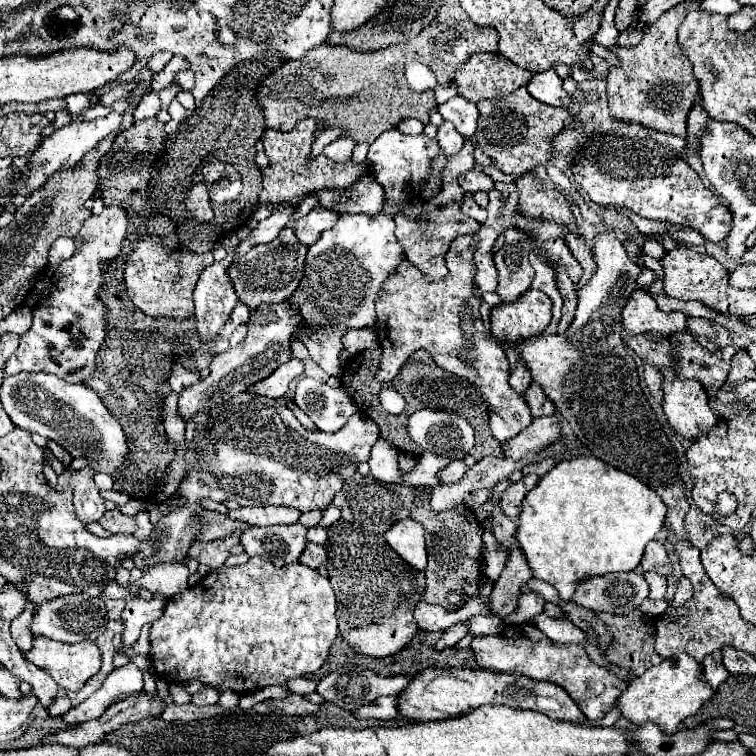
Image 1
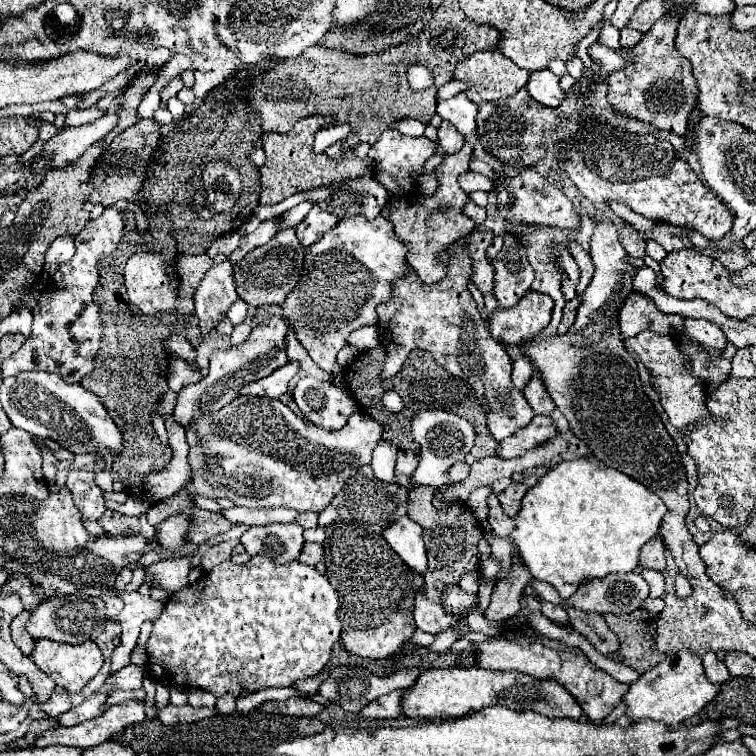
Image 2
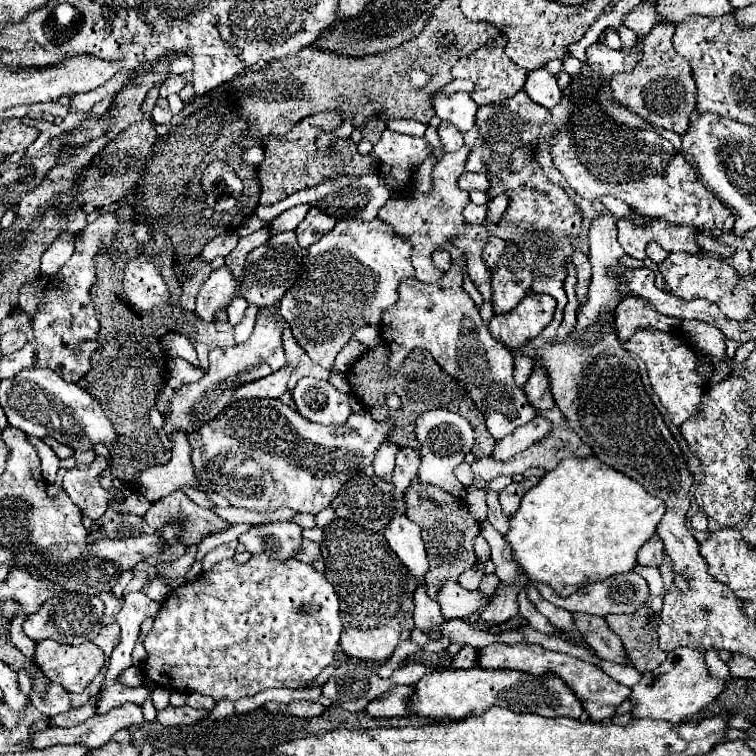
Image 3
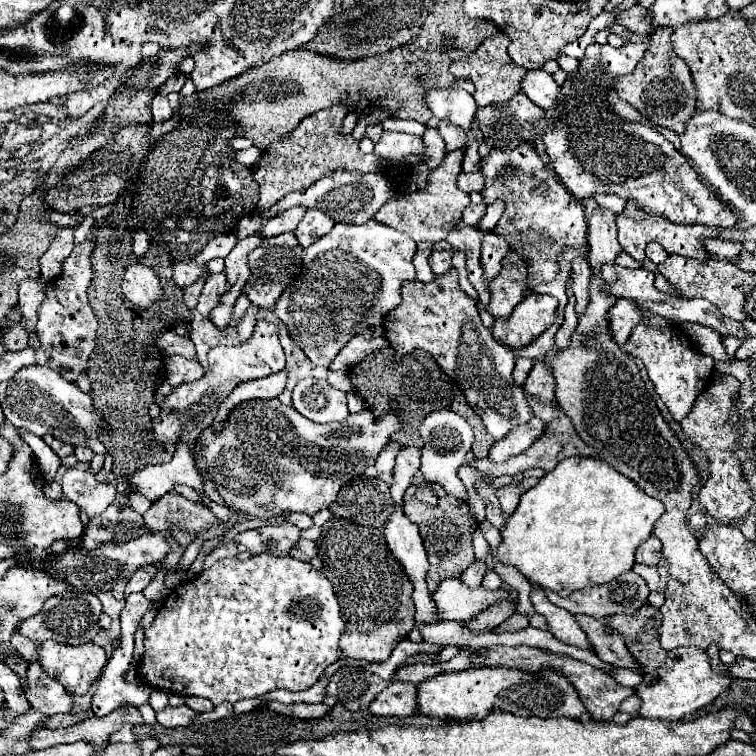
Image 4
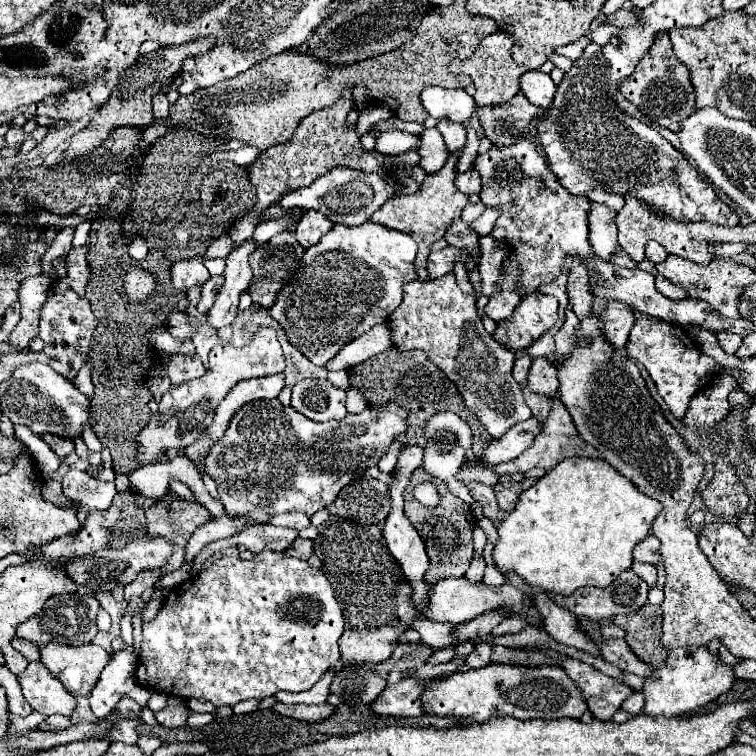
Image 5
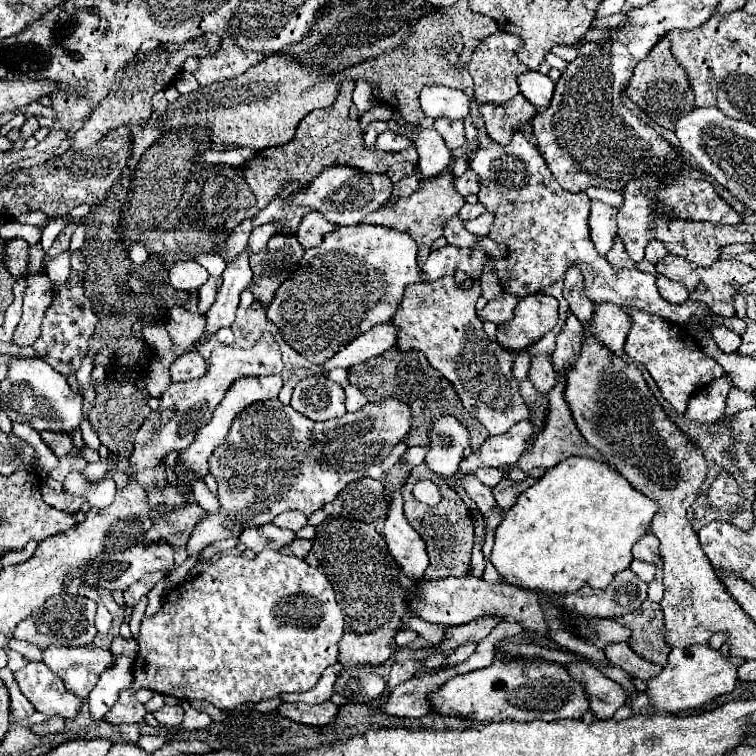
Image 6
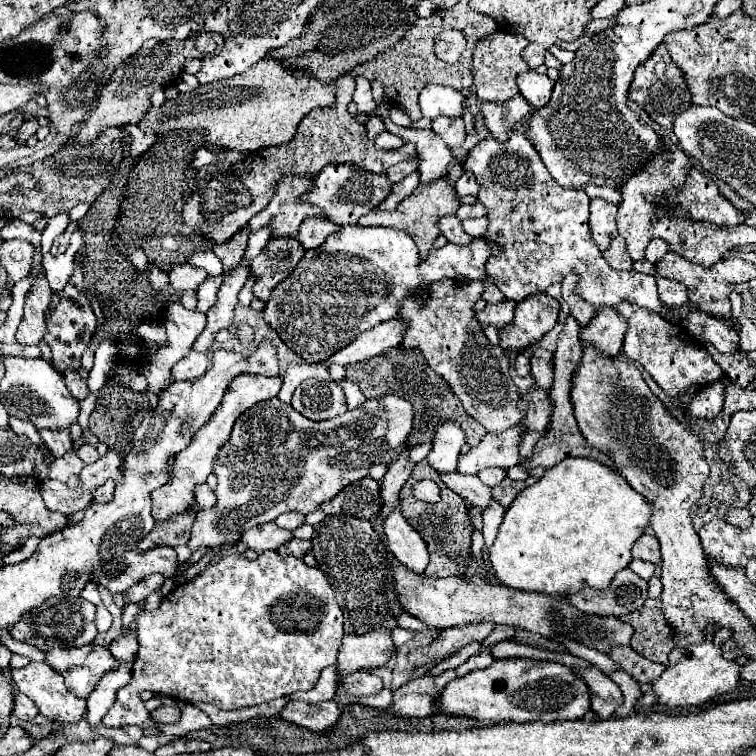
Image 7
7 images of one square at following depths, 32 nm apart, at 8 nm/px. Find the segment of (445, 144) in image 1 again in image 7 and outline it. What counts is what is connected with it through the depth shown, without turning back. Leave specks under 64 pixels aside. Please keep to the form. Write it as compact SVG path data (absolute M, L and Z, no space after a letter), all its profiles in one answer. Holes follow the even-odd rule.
M446 116L434 118L432 120L432 130L438 136L442 136L442 140L448 144L450 150L460 148L466 140L466 130L464 130L462 118L446 118Z

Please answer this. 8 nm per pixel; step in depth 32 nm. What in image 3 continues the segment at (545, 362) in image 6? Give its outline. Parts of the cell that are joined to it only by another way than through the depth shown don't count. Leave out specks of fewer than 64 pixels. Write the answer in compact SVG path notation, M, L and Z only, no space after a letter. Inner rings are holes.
M540 366L534 368L532 376L530 376L528 382L524 384L524 394L526 394L528 402L530 402L538 412L544 412L544 410L554 408L554 398L552 398L552 392L550 392L546 374L544 374L544 370L542 370Z

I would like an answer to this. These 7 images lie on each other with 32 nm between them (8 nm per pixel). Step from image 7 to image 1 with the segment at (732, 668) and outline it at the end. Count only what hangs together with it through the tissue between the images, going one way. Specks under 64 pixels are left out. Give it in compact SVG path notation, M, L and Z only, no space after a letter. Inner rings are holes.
M688 654L672 656L658 666L648 668L642 676L630 680L628 688L618 696L616 708L620 710L620 716L628 722L642 726L646 722L652 722L664 730L664 734L678 732L678 726L692 714L698 712L698 708L714 694L714 690L698 680L700 664L690 658Z

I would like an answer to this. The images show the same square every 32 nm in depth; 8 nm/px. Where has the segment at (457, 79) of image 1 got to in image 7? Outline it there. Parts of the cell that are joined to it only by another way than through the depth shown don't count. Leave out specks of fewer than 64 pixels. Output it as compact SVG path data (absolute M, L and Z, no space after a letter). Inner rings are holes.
M504 30L494 32L476 44L474 56L472 56L472 76L474 76L474 90L476 90L478 100L482 100L482 102L506 102L518 94L516 78L518 78L518 74L528 70L526 62L520 56L520 52L524 50L526 44L528 42L522 36L510 34Z

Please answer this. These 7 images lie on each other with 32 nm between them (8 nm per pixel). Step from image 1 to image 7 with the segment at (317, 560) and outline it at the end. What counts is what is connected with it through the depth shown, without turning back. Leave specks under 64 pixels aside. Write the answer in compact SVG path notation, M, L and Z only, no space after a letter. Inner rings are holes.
M292 538L288 544L280 546L278 552L280 552L280 554L292 554L292 556L296 556L296 558L304 558L306 552L310 550L310 546L312 546L310 540L298 540L298 538Z

